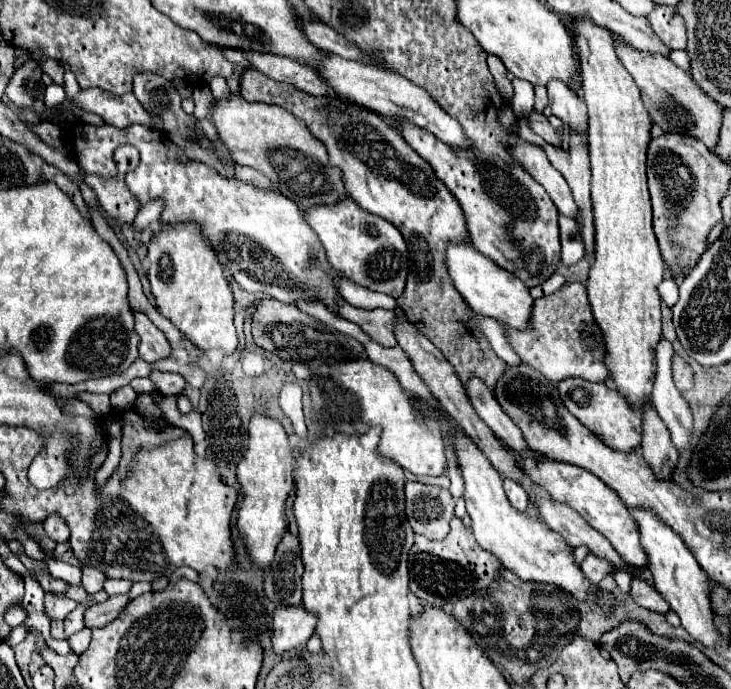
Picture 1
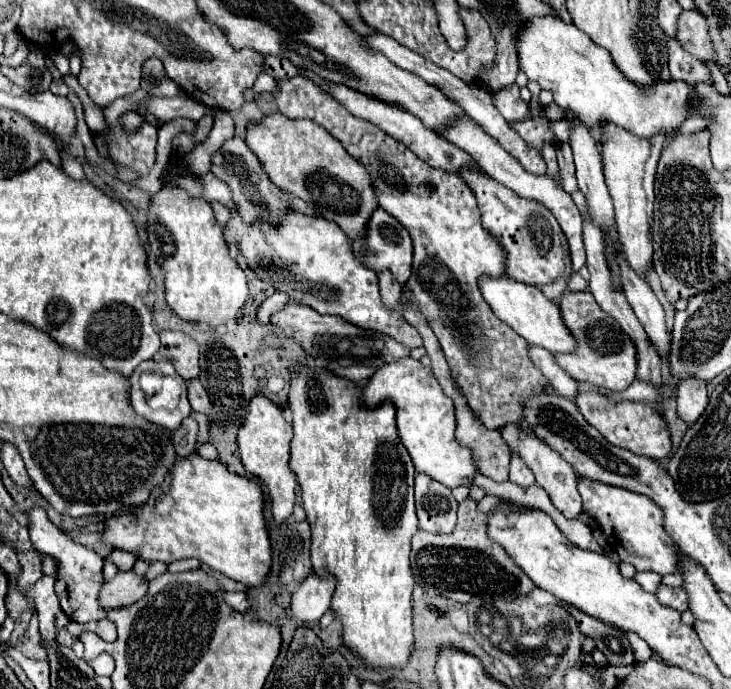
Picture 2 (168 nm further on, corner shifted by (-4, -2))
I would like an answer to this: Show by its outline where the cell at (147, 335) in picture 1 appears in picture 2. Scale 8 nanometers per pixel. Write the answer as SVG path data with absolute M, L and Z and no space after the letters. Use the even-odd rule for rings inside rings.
M160 331L160 349L154 357L154 361L170 361L178 375L186 381L198 379L200 375L200 351L198 341L186 335L184 331Z

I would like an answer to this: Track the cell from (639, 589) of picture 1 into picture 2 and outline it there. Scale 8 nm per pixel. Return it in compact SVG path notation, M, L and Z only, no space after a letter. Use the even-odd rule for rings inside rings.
M660 585L656 595L660 597L660 603L664 603L664 605L668 605L672 609L680 609L680 611L688 609L688 593L682 587L674 589L674 587Z

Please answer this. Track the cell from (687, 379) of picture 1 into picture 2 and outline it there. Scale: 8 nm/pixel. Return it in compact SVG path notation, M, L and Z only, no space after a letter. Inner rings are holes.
M682 381L680 389L676 393L678 403L678 415L680 419L690 427L698 421L698 417L704 413L708 405L708 389L704 381Z

